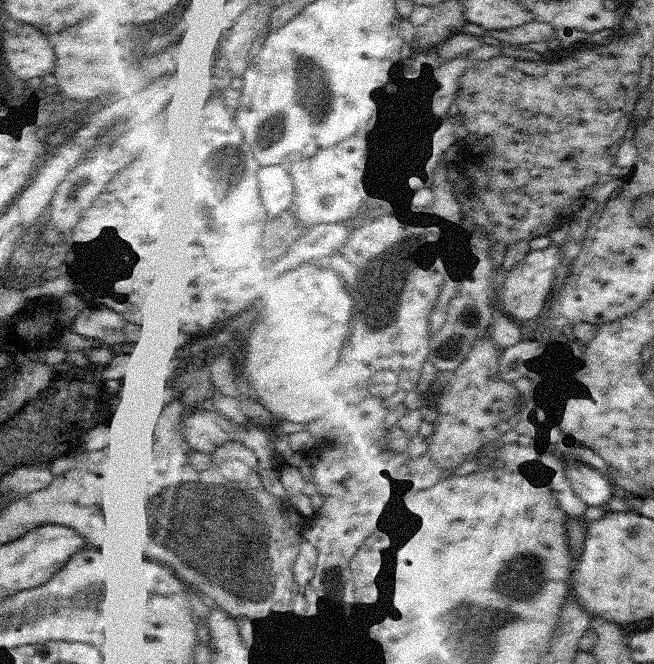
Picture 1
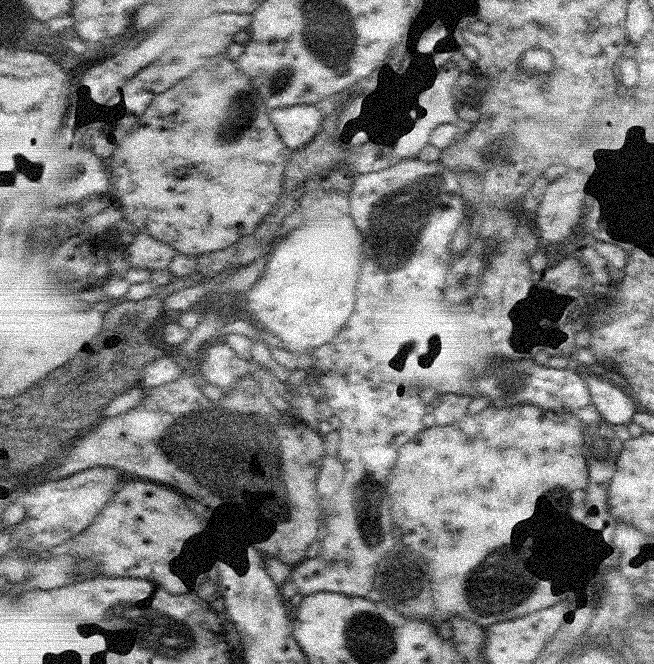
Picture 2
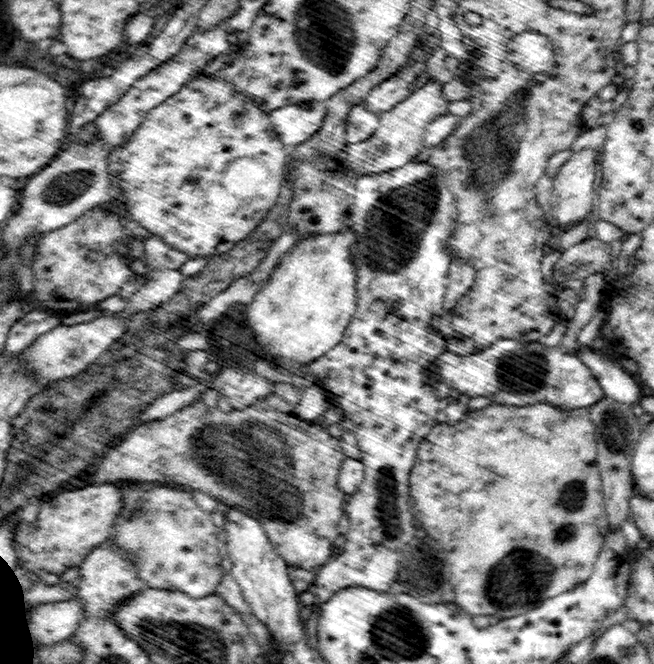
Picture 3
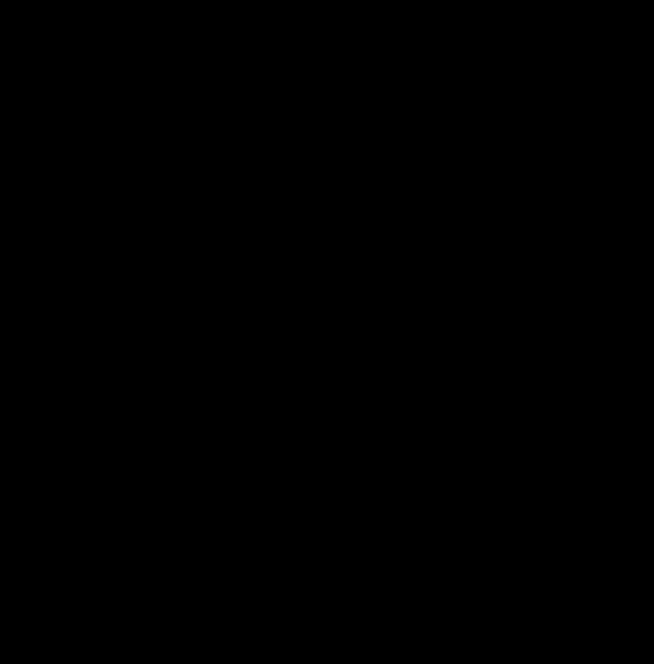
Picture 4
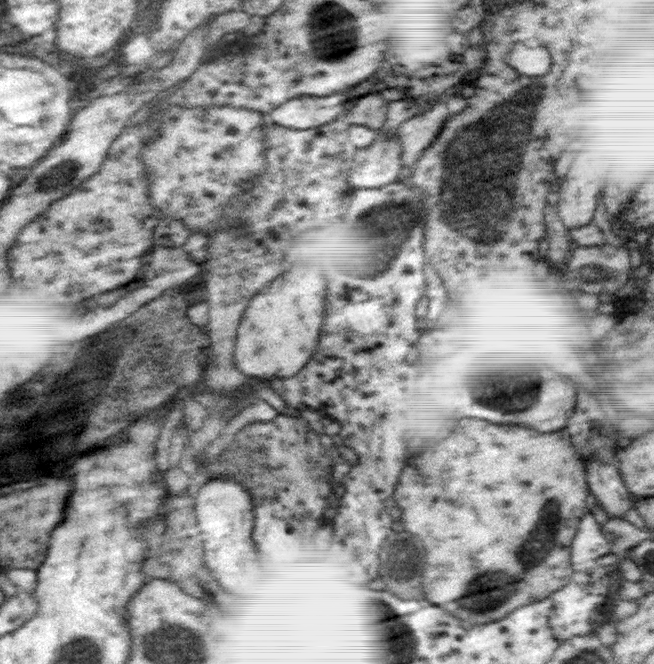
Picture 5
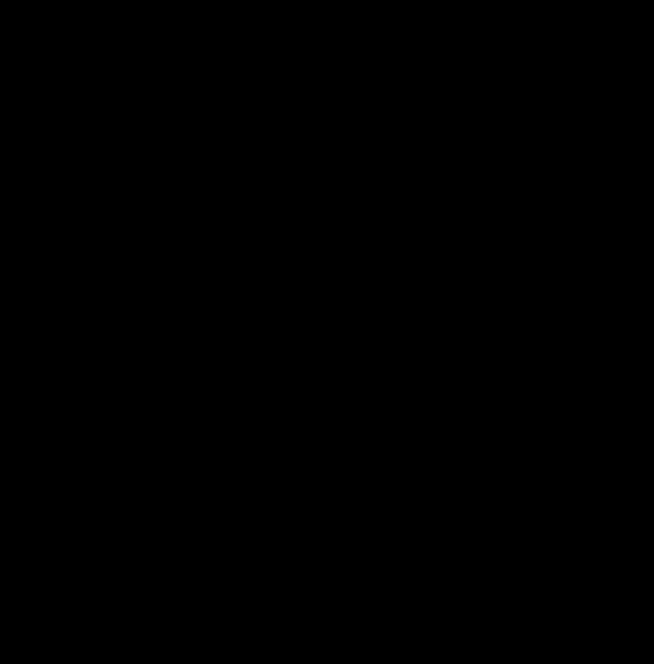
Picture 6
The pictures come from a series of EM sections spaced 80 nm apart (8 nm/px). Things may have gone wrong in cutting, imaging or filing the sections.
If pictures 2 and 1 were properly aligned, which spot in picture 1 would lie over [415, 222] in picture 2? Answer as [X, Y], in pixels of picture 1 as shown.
[395, 287]

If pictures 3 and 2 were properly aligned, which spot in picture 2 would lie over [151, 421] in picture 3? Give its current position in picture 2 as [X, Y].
[137, 411]

